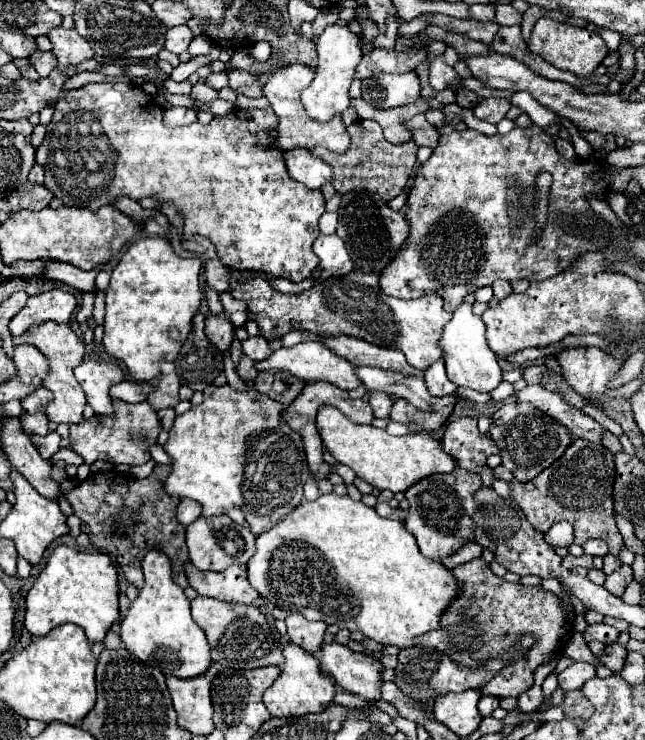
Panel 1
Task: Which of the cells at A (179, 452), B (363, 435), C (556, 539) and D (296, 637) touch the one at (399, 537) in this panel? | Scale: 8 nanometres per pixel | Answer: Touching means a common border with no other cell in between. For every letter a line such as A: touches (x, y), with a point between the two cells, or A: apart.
A: touches (281, 519)
B: apart
C: apart
D: touches (308, 619)

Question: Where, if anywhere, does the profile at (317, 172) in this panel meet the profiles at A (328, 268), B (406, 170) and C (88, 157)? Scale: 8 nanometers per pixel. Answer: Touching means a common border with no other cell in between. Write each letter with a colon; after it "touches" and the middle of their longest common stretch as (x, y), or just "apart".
A: apart
B: touches (325, 162)
C: touches (295, 179)

